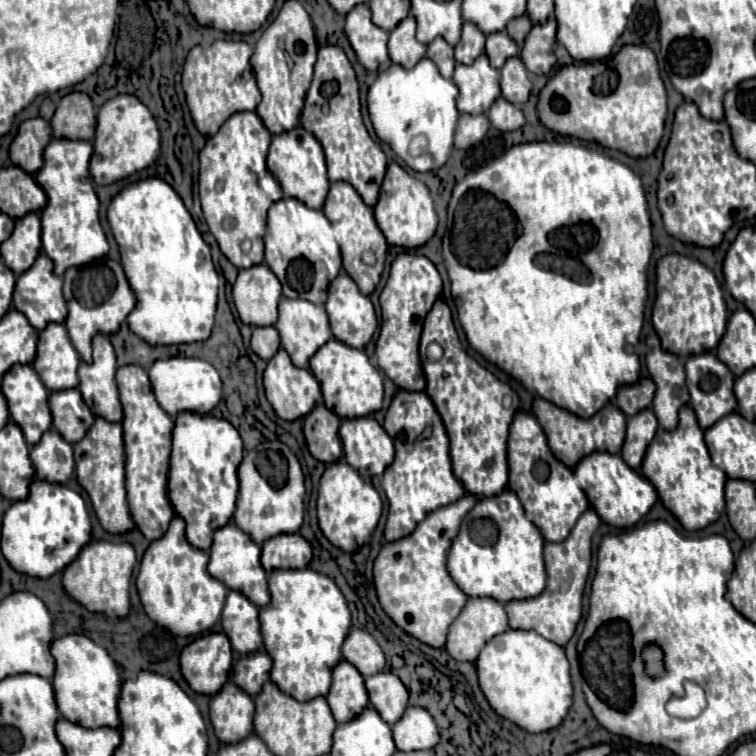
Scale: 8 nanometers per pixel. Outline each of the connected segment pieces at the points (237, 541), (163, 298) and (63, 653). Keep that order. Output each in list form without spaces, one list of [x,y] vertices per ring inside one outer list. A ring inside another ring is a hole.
[[[228,523],[222,529],[218,529],[218,533],[214,533],[214,543],[210,547],[208,573],[214,579],[222,581],[228,589],[234,589],[246,595],[258,607],[266,607],[270,603],[266,573],[260,565],[260,547],[254,545],[254,541],[246,537],[246,533],[242,533],[242,529],[238,529],[234,523]]]
[[[148,177],[124,187],[108,205],[108,223],[120,249],[120,261],[130,287],[136,293],[136,307],[128,315],[128,327],[148,345],[178,345],[206,341],[210,337],[216,313],[219,277],[214,269],[210,247],[204,243],[192,215],[184,207],[178,193],[162,179]]]
[[[64,635],[56,637],[50,645],[52,657],[56,661],[56,673],[52,687],[56,693],[56,705],[62,717],[74,721],[76,725],[94,729],[102,725],[118,727],[118,695],[120,695],[120,673],[106,649],[96,645],[86,635]]]

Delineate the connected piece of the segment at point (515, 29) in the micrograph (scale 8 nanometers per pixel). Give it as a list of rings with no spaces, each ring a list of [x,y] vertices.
[[[528,15],[514,17],[514,19],[506,25],[508,37],[514,39],[518,45],[522,45],[522,41],[526,39],[526,33],[530,33],[530,29],[532,29],[532,21],[528,19]]]

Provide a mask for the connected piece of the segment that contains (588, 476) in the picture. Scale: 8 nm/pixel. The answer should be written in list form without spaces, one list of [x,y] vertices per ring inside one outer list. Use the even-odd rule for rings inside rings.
[[[590,453],[576,467],[570,467],[576,475],[582,491],[586,493],[592,509],[600,519],[612,527],[632,527],[636,525],[656,503],[656,489],[642,477],[642,473],[630,469],[620,455],[612,453]]]

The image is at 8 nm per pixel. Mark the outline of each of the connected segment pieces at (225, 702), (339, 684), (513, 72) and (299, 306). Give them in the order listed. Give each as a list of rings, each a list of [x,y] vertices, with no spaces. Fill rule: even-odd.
[[[232,681],[210,699],[210,723],[222,743],[242,741],[246,733],[252,733],[252,717],[254,701]]]
[[[340,661],[340,667],[332,669],[332,687],[326,695],[330,709],[338,723],[354,719],[368,705],[368,693],[364,679],[356,667],[348,661]]]
[[[510,57],[502,71],[502,81],[500,81],[500,87],[502,87],[502,97],[506,97],[510,103],[514,105],[520,105],[520,103],[526,103],[528,101],[528,95],[530,95],[530,79],[528,79],[528,73],[520,61],[520,57]]]
[[[282,297],[280,303],[278,303],[278,321],[274,323],[274,327],[278,329],[280,339],[282,339],[282,347],[290,353],[290,359],[294,361],[294,365],[302,365],[302,367],[308,367],[308,359],[326,341],[332,339],[324,305],[314,305],[306,299],[286,299],[286,297]]]

